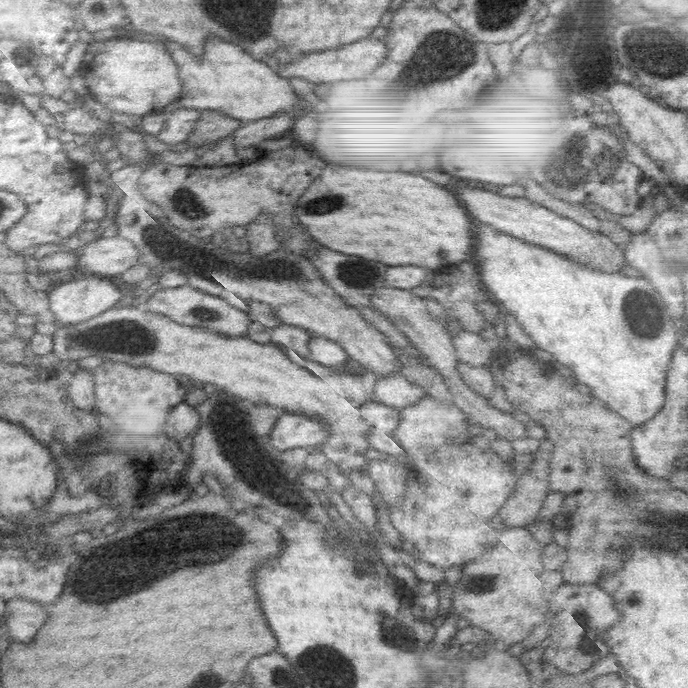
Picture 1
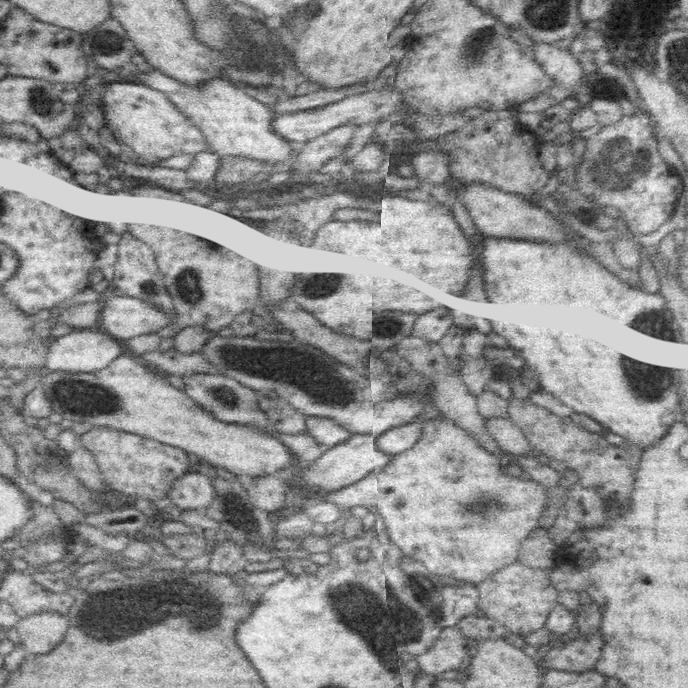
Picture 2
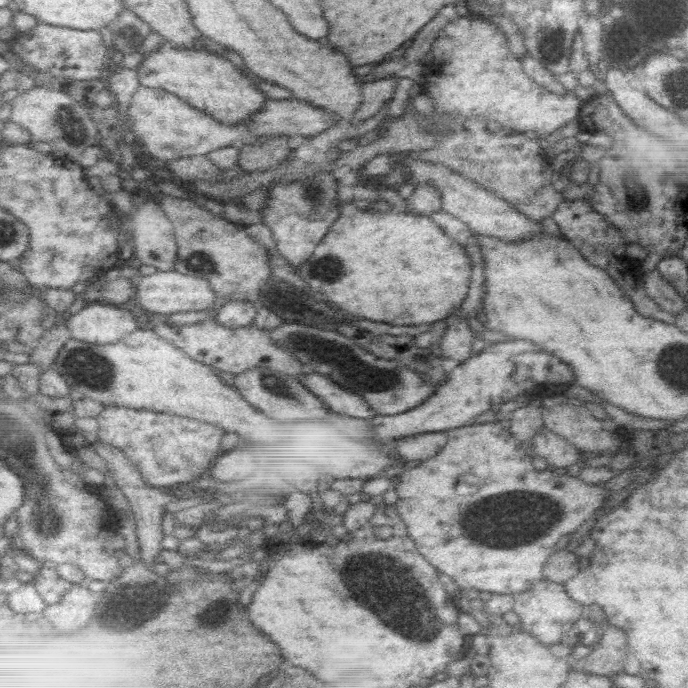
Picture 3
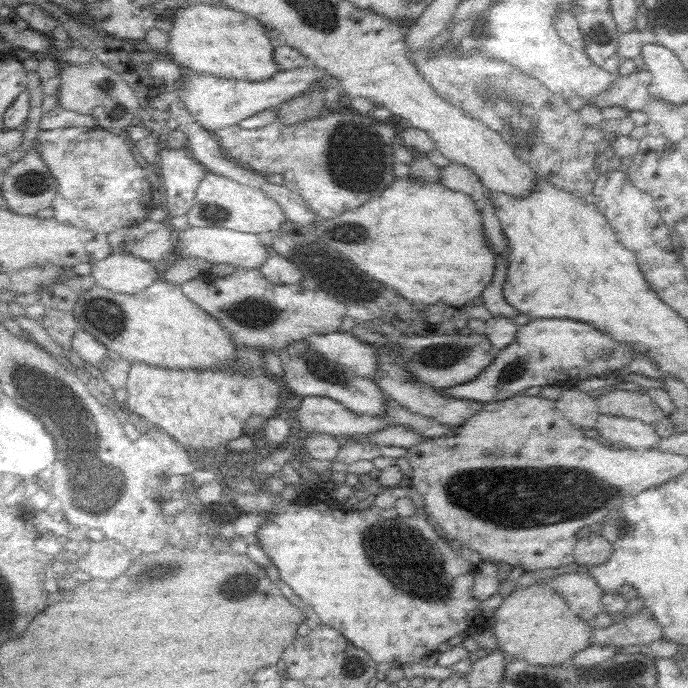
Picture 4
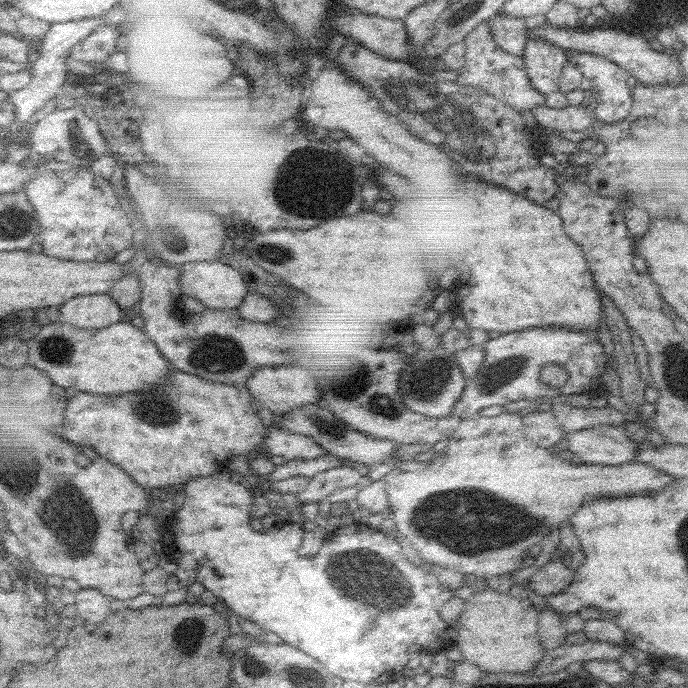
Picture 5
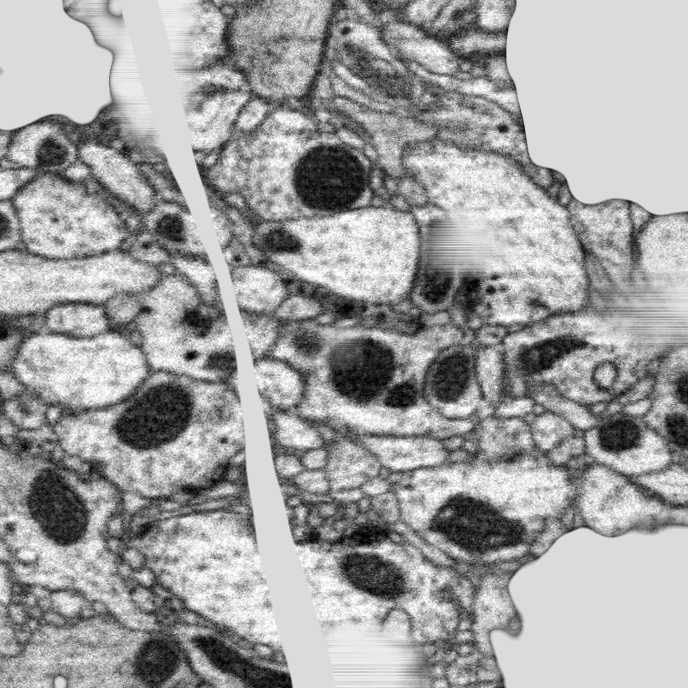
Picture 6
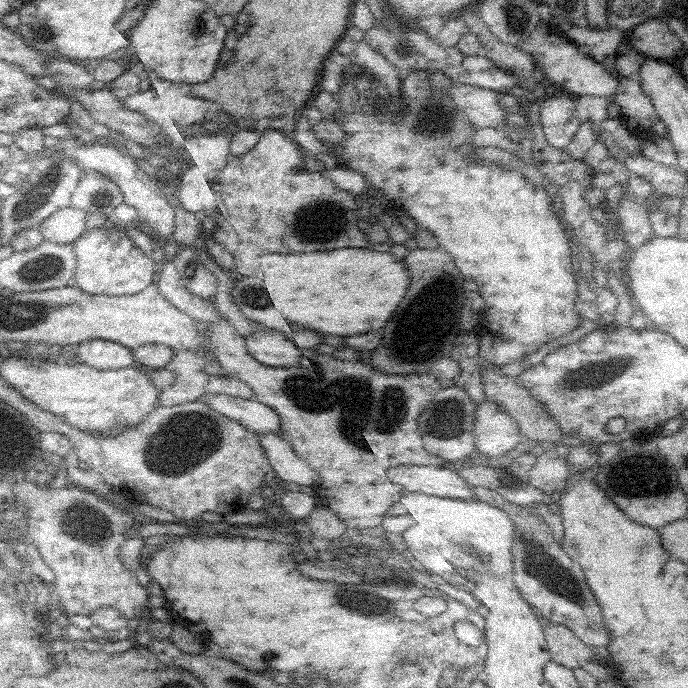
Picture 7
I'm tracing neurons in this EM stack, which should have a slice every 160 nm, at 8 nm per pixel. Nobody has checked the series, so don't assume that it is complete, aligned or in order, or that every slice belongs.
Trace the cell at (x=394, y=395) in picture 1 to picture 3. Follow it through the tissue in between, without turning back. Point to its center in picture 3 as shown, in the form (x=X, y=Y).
(x=424, y=447)

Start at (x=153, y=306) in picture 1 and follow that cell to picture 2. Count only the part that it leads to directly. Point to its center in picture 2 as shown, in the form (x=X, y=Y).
(x=226, y=400)

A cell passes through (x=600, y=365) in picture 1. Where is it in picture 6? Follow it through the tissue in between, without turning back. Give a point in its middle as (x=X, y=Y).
(x=523, y=258)

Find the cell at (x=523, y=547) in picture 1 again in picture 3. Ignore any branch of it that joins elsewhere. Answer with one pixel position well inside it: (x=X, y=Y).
(x=547, y=611)

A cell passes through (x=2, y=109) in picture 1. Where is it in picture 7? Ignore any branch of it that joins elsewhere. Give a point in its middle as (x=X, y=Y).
(x=107, y=262)

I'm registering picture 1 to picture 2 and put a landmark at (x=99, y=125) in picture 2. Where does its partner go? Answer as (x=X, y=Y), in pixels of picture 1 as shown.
(x=90, y=87)

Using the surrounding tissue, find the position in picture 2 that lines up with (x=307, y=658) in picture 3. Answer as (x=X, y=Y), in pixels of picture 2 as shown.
(x=283, y=686)

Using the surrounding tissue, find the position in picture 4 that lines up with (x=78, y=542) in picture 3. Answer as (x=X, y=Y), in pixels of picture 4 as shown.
(x=117, y=504)

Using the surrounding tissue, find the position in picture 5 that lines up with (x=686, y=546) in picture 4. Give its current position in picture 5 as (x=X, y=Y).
(x=644, y=561)

